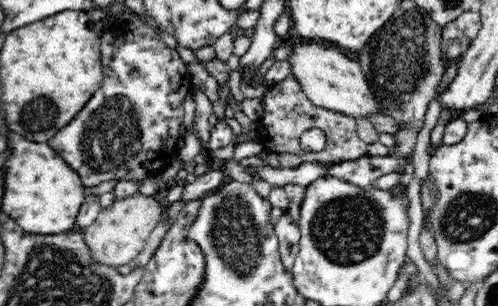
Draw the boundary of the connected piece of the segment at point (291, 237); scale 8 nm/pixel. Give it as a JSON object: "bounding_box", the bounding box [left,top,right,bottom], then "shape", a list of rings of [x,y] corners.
{"bounding_box":[274,210,300,271],"shape":[[[285,210],[274,226],[274,233],[279,241],[279,255],[287,271],[291,271],[295,257],[299,252],[300,228],[295,218]]]}

